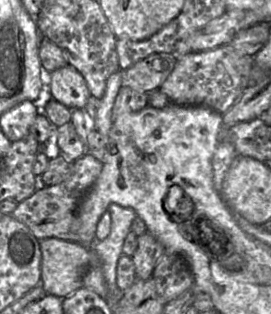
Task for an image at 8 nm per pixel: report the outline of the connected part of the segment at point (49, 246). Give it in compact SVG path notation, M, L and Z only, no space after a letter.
M58 238L40 239L40 283L47 294L65 298L83 287L89 249Z

